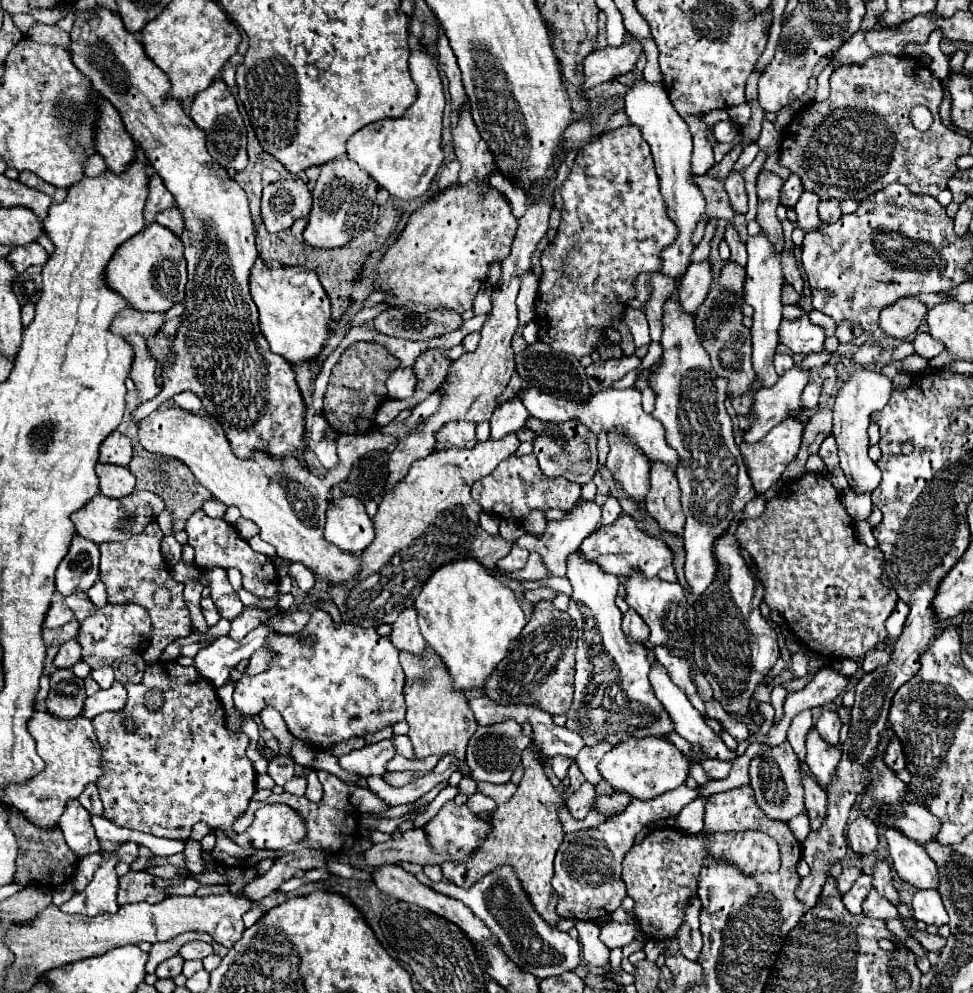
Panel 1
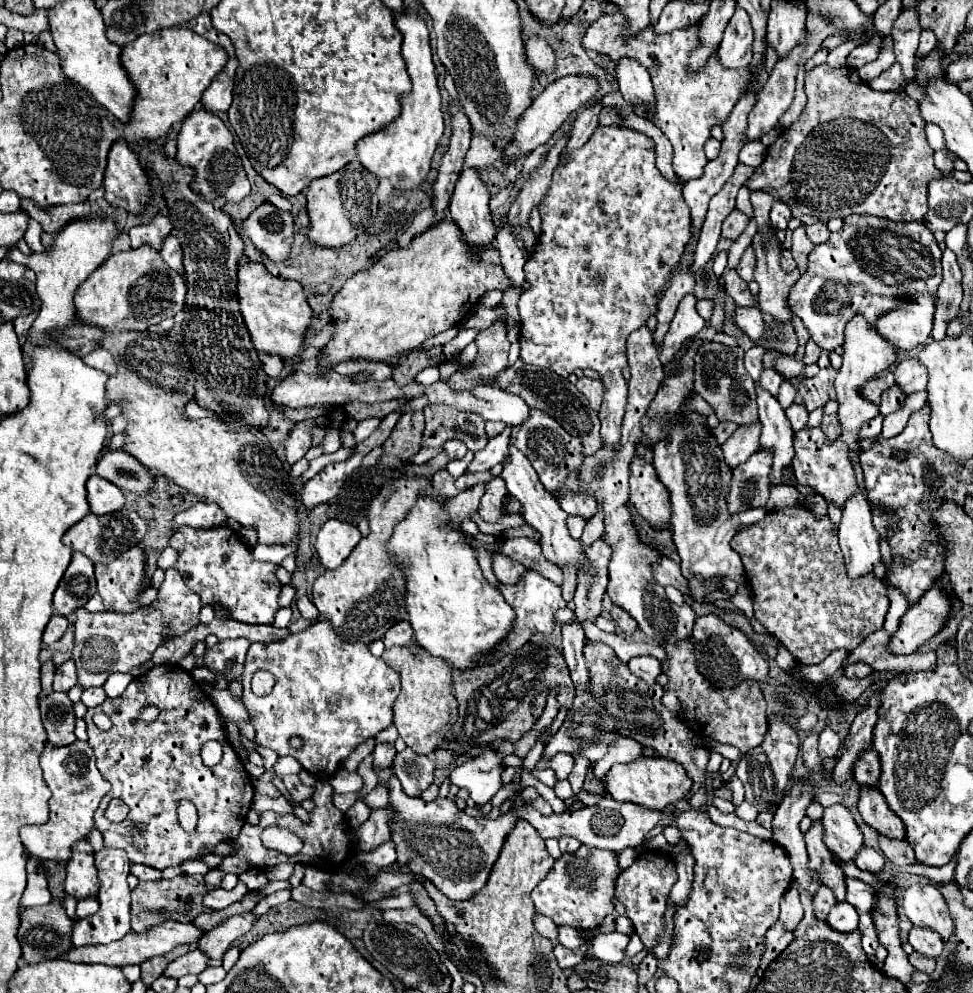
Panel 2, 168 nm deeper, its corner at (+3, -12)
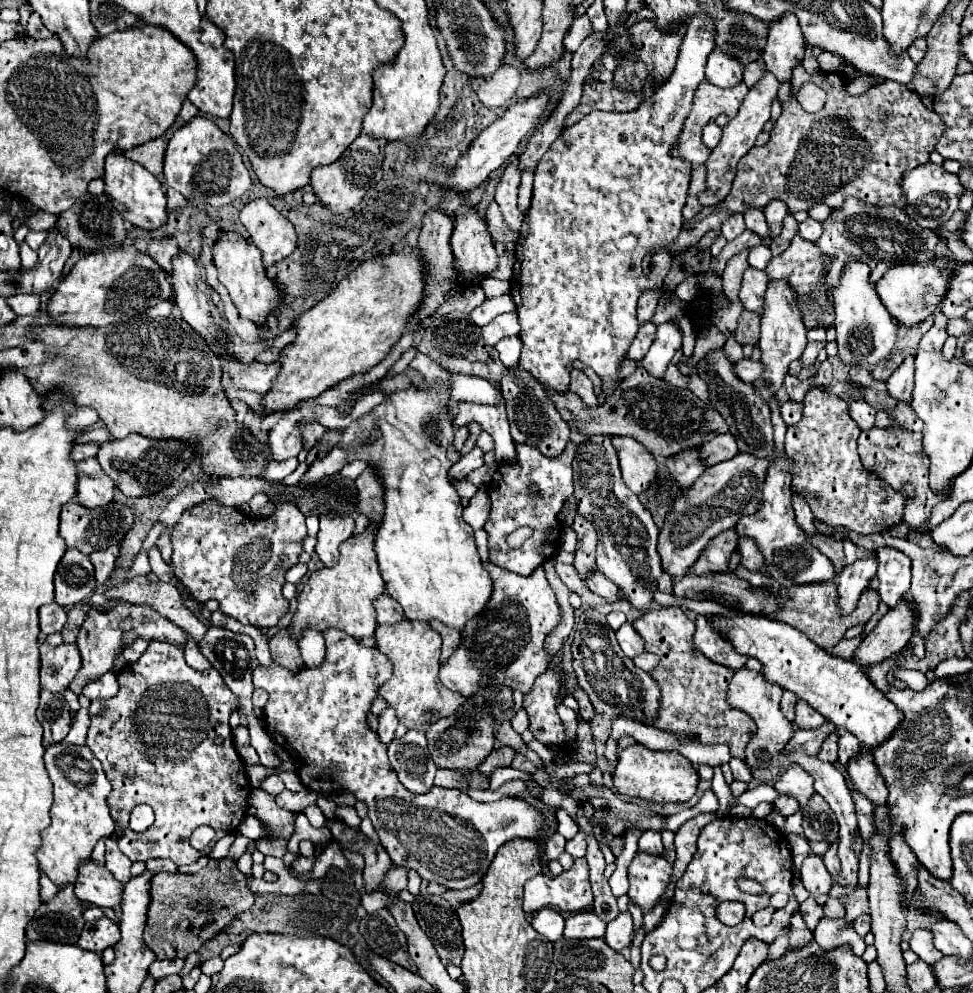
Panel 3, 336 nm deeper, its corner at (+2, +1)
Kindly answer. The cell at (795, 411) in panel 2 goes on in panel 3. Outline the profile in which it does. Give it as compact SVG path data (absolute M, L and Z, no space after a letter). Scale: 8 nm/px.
M788 400L780 406L780 412L782 412L782 418L786 422L786 426L794 426L800 416L802 416L802 402L794 402L794 400Z

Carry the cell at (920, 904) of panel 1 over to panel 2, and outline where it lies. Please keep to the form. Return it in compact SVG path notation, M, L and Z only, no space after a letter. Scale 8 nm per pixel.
M911 929L909 943L911 943L913 951L921 953L923 957L939 959L943 953L943 945L941 945L937 933L933 933L931 929Z

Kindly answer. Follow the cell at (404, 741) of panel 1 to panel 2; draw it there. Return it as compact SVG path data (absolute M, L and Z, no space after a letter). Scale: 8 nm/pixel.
M405 749L396 754L393 766L395 776L409 797L419 797L433 783L435 763L427 755L417 755Z

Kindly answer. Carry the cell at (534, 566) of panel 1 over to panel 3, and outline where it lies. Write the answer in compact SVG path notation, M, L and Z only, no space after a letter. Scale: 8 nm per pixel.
M480 528L480 530L474 532L474 536L476 536L476 546L478 546L478 552L480 552L480 558L488 560L490 554L488 554L488 534L486 534L486 530Z

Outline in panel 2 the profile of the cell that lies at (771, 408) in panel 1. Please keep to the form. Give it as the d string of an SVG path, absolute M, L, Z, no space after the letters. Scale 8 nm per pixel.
M761 423L749 425L745 429L737 429L723 445L723 459L727 463L729 469L735 469L739 463L743 463L745 459L751 457L751 453L755 453L759 449L759 431Z

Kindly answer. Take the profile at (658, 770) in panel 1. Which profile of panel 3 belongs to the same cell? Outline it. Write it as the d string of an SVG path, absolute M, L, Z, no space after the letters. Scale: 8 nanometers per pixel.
M642 744L628 746L620 752L618 764L612 774L614 790L628 798L642 798L650 802L686 802L696 794L698 784L698 772L690 764L688 758L684 758L678 752L662 752L662 750L650 750Z

